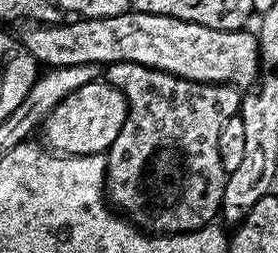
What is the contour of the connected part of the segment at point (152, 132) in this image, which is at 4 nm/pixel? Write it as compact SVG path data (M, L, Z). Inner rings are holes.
M115 62L114 65L107 67L106 81L114 88L118 88L126 101L128 101L126 124L122 124L122 132L118 132L118 140L114 140L114 144L106 152L108 167L106 168L104 185L106 187L107 201L123 217L127 218L133 226L149 234L185 234L191 230L201 230L203 226L215 223L220 213L226 177L222 168L222 156L218 156L218 136L222 132L222 124L226 124L228 118L234 118L239 115L242 101L241 91L234 86L223 86L213 82L191 82L161 70L146 68L142 64L130 64L129 62Z

